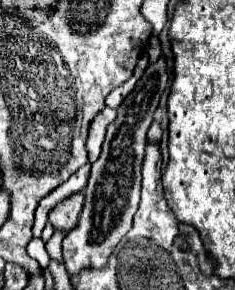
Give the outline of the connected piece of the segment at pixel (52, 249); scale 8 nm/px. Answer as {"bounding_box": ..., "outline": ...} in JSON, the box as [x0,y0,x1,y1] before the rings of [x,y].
{"bounding_box":[46,231,66,261],"outline":[[[54,231],[52,239],[46,243],[46,251],[50,253],[50,257],[54,257],[54,259],[58,259],[58,261],[62,261],[62,239],[64,239],[64,237],[66,237],[66,233]]]}

